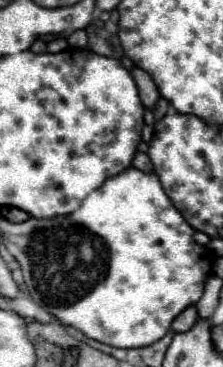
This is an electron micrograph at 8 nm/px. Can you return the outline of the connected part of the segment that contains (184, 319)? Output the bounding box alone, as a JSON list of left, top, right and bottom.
[172,306,198,332]

